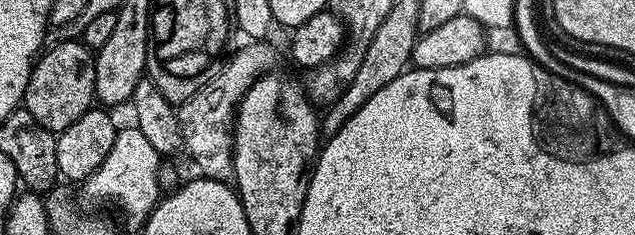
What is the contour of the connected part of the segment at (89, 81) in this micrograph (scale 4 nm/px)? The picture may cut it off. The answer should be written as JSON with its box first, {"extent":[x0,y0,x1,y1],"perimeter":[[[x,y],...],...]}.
{"extent":[23,41,97,134],"perimeter":[[[84,41],[61,42],[57,46],[48,47],[36,59],[25,89],[23,109],[31,112],[31,116],[35,116],[35,120],[39,120],[39,124],[43,124],[43,128],[47,128],[52,134],[62,134],[67,128],[71,128],[71,124],[75,124],[75,120],[79,120],[79,116],[83,116],[83,112],[94,105],[97,97],[96,63],[94,51]]]}

